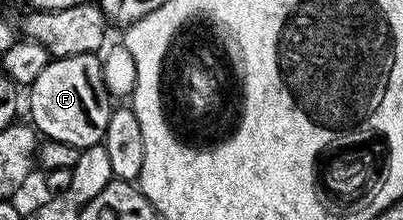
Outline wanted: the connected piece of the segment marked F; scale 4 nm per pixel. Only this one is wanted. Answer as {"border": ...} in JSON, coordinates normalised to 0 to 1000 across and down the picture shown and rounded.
{"border":[[[218,236],[176,264],[124,268],[117,318],[72,386],[77,500],[69,541],[79,577],[114,641],[166,650],[199,682],[216,682],[261,632],[275,505],[275,432],[258,382],[253,259]]]}

